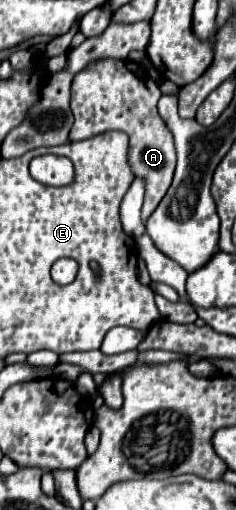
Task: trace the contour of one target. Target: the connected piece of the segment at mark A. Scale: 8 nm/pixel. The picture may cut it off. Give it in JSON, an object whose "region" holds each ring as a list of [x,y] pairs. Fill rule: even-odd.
{"region":[[[100,60],[74,76],[70,92],[72,92],[70,110],[74,114],[74,126],[69,133],[70,141],[86,140],[106,130],[122,130],[128,134],[130,138],[128,164],[132,166],[134,176],[146,178],[142,206],[142,220],[146,222],[148,214],[156,210],[166,190],[170,188],[176,168],[174,138],[156,108],[158,98],[162,96],[158,84],[148,76],[144,66],[140,66],[138,62]]]}

